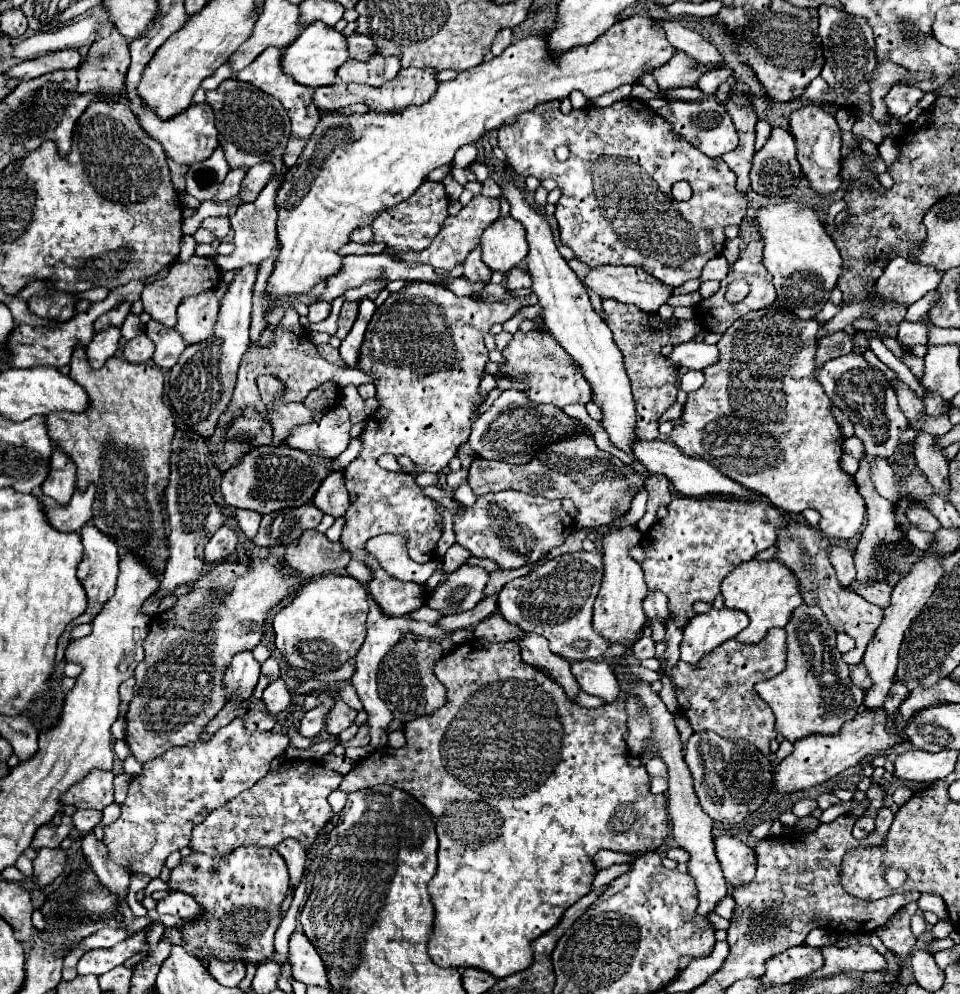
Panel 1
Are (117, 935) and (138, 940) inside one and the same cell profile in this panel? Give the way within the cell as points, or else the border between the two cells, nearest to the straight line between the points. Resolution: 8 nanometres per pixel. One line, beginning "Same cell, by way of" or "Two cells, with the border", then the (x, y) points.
Two cells, with the border (76, 968), (77, 964), (79, 963), (79, 960), (87, 952), (101, 948), (113, 948), (113, 946), (120, 944), (129, 936), (132, 936), (132, 933)

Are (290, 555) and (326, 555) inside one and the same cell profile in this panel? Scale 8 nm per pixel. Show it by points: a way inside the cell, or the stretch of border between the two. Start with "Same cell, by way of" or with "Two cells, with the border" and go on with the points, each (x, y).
Same cell, by way of (308, 558)

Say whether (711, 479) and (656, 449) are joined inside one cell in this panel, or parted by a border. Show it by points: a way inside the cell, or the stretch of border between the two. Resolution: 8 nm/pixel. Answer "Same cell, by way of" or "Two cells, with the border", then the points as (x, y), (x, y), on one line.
Same cell, by way of (680, 472)

